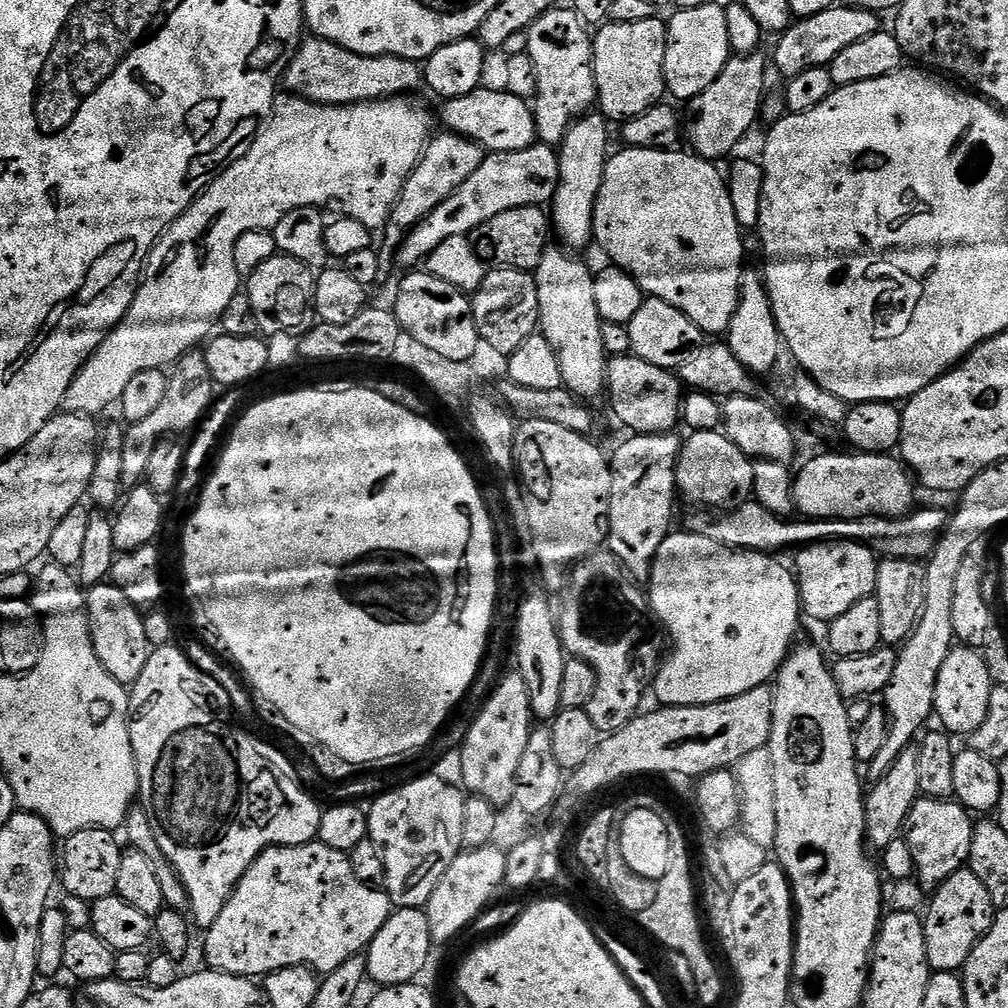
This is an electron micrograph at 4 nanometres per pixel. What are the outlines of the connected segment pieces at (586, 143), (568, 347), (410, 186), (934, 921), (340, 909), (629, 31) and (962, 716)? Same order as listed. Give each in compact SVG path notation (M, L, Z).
M600 114L580 117L570 126L564 141L558 145L560 181L550 205L550 224L561 245L568 250L580 250L593 243L592 223L598 194L602 190L602 178L608 165L609 121Z
M560 246L549 247L542 262L534 273L538 286L538 306L540 307L539 335L554 346L554 354L558 354L558 366L562 366L564 387L584 402L591 402L595 396L603 397L606 392L608 378L609 354L602 346L602 321L598 314L598 306L594 302L594 286L596 276L582 261L579 255Z
M447 130L441 131L441 136L433 135L428 144L424 147L424 152L420 160L416 163L416 168L408 176L403 190L400 191L399 198L392 207L391 216L385 224L382 235L384 240L382 246L379 245L379 281L386 282L390 272L395 267L396 249L409 232L418 222L429 216L447 197L450 196L464 182L478 170L485 158L486 150L477 144L475 140L467 139L456 132Z
M965 866L958 869L946 882L931 893L928 913L923 913L926 934L926 958L933 972L959 973L970 958L974 946L983 938L996 921L998 906L990 898L990 890L982 886L978 874Z
M319 842L299 844L289 848L267 848L252 863L250 870L246 870L246 874L232 892L231 898L226 902L226 906L222 906L222 914L218 914L214 926L207 928L205 936L208 937L204 940L204 956L208 959L207 967L209 969L218 972L229 972L235 976L263 978L269 976L272 972L282 970L286 966L306 966L317 974L327 974L338 970L338 966L342 966L342 962L346 962L346 958L354 958L367 950L374 938L374 934L378 934L378 930L382 930L382 926L386 926L386 918L390 918L393 911L394 905L392 899L388 897L387 891L372 888L366 882L362 882L362 878L358 878L358 874L354 874L354 866L349 853L339 852Z
M657 18L646 22L608 22L597 32L600 33L595 33L592 41L592 65L596 75L599 111L609 121L623 122L641 116L646 110L661 103L666 92L664 59L668 30L665 21Z
M953 647L946 662L942 662L942 670L938 670L938 686L934 690L934 716L937 721L940 719L939 727L956 738L959 736L971 737L972 732L978 730L978 726L982 726L982 722L986 722L993 687L990 670L986 666L983 655L974 648Z

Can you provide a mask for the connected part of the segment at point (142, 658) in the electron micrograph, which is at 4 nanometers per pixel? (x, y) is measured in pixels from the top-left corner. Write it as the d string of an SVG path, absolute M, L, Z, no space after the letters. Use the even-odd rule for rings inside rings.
M105 582L87 589L86 611L98 662L110 670L110 678L118 683L125 686L136 684L142 670L146 670L146 662L153 650L152 643L146 638L141 609L136 608L134 602L130 602L130 598L126 598L126 594L122 594L116 584Z

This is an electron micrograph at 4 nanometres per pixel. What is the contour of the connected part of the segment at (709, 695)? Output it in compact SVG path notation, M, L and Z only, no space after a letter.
M683 530L673 531L665 538L652 564L650 583L646 588L653 617L664 623L676 647L668 661L657 670L656 681L650 684L661 705L681 708L729 700L738 694L746 694L746 690L765 687L779 673L781 664L797 643L796 631L802 621L802 609L795 575L776 560L779 559L763 552L724 548L718 542L710 542L710 538Z

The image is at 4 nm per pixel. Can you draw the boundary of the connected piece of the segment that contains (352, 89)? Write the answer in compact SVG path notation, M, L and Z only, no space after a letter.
M305 39L301 43L282 77L283 83L288 83L287 91L303 96L305 100L312 100L315 104L361 104L367 100L386 100L394 96L412 94L416 87L421 87L422 64L419 60L397 56L363 56L329 40L311 39Z

